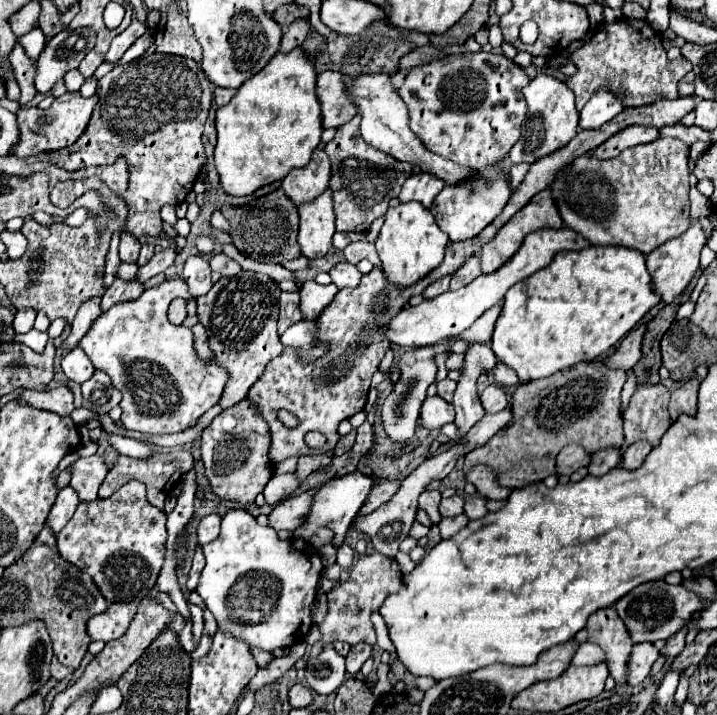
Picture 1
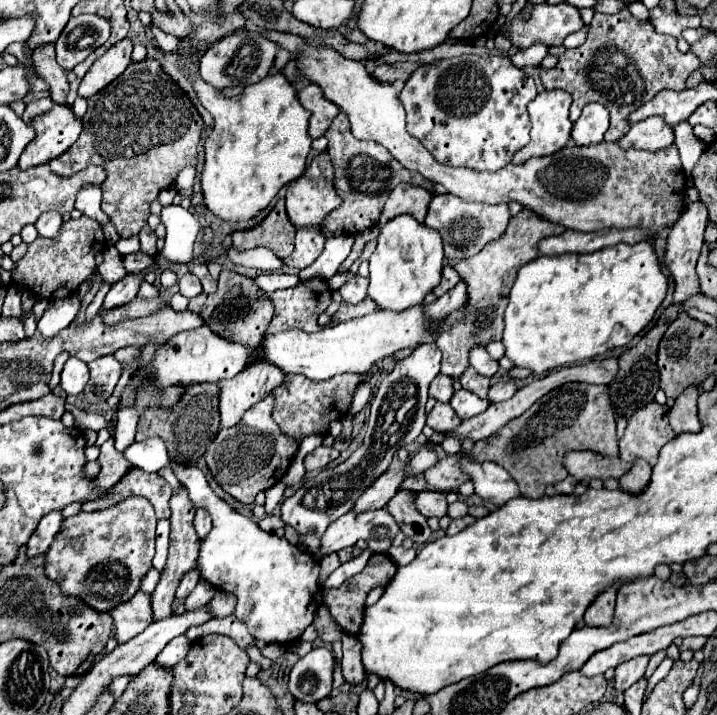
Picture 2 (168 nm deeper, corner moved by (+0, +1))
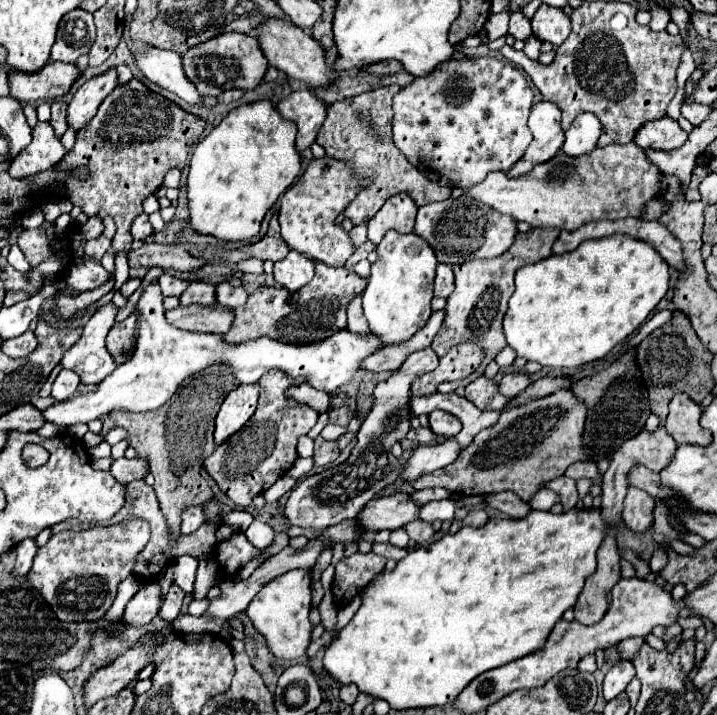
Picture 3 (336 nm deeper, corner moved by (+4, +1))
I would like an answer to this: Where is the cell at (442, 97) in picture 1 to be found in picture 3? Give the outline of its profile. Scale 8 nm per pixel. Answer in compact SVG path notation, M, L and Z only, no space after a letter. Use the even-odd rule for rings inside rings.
M475 58L447 60L447 64L439 64L439 68L435 68L435 72L429 72L427 76L421 76L421 78L415 78L409 86L401 88L395 94L395 98L393 98L393 144L407 156L407 160L415 168L419 168L423 174L427 174L431 180L435 180L439 184L443 184L443 182L445 182L445 186L449 186L451 182L457 182L461 186L477 184L493 170L507 172L525 154L525 150L527 150L527 146L529 146L529 142L533 138L529 128L527 128L527 116L529 116L531 104L533 104L533 92L529 88L527 78L515 66L511 66L509 62L497 60L497 58L481 58L481 66L479 66L479 60L475 60Z

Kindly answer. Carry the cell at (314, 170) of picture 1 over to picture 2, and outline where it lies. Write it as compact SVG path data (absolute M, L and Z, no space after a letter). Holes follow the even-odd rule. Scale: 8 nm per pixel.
M321 152L319 156L315 156L311 160L311 164L303 172L303 176L299 176L297 180L293 180L287 186L287 194L285 194L287 216L289 216L291 224L297 230L301 230L301 228L317 228L317 230L325 232L325 218L329 216L329 212L333 212L335 208L339 208L343 204L343 200L335 192L333 176L335 174L333 174L333 166L331 166L329 154L327 152Z

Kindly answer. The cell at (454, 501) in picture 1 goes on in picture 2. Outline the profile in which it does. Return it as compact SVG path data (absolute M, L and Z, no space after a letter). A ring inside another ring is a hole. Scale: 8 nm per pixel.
M431 490L417 492L417 494L415 494L415 508L417 508L425 518L431 518L431 516L443 518L443 516L447 514L445 494L443 494L443 492L431 492Z

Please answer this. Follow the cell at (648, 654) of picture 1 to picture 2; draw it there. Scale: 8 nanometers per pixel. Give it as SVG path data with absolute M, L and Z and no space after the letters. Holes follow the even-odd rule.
M637 656L635 660L623 662L621 666L615 668L615 690L625 692L629 686L633 686L637 680L643 678L645 668L647 668L649 656Z

